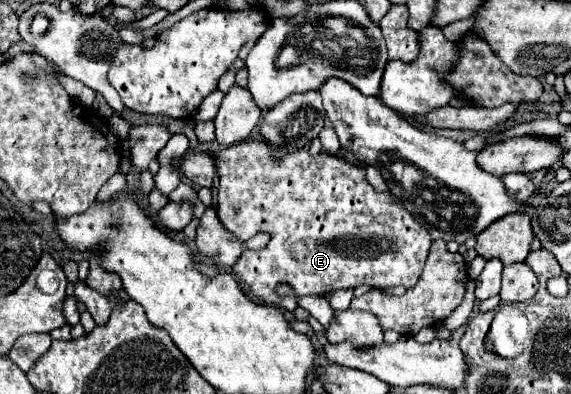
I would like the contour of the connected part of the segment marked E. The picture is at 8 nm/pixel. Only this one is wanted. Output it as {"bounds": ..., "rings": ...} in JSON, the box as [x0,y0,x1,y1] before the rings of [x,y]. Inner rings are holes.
{"bounds":[216,141,432,311],"rings":[[[248,141],[248,143],[238,143],[232,147],[226,147],[224,151],[220,151],[216,155],[216,165],[218,165],[218,175],[220,175],[220,189],[218,189],[218,219],[222,221],[222,225],[238,239],[238,241],[248,241],[250,237],[254,237],[260,231],[266,231],[270,235],[270,241],[264,249],[252,251],[252,249],[244,249],[242,257],[238,259],[238,263],[232,267],[232,273],[244,283],[244,287],[250,291],[250,295],[266,305],[274,305],[278,309],[286,309],[286,311],[294,311],[298,297],[302,295],[326,295],[338,289],[354,289],[358,285],[376,285],[376,287],[394,287],[394,285],[404,285],[406,289],[410,289],[412,285],[416,285],[416,281],[420,279],[424,261],[428,257],[432,239],[430,233],[404,209],[404,205],[400,205],[400,201],[396,197],[392,197],[392,193],[384,191],[378,193],[372,189],[372,185],[366,181],[364,177],[364,169],[356,167],[336,155],[328,155],[328,153],[318,153],[318,155],[310,155],[306,149],[300,149],[296,153],[290,153],[288,157],[276,161],[270,157],[270,147],[264,145],[262,141]],[[280,283],[286,283],[292,291],[288,295],[280,295],[276,291],[276,287]]]}

